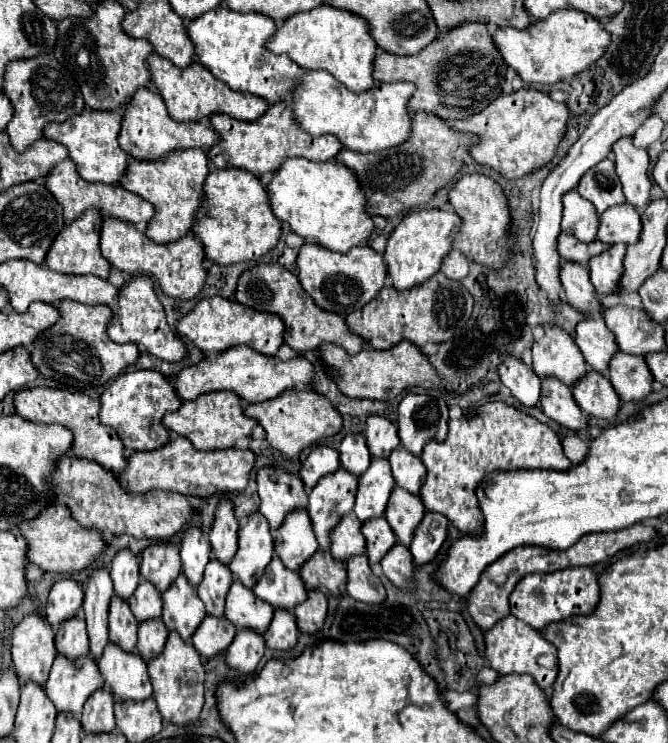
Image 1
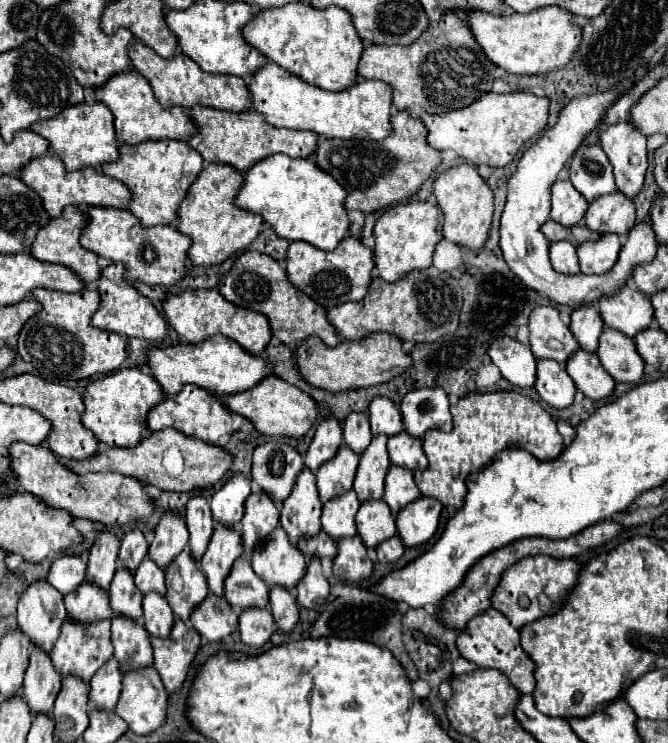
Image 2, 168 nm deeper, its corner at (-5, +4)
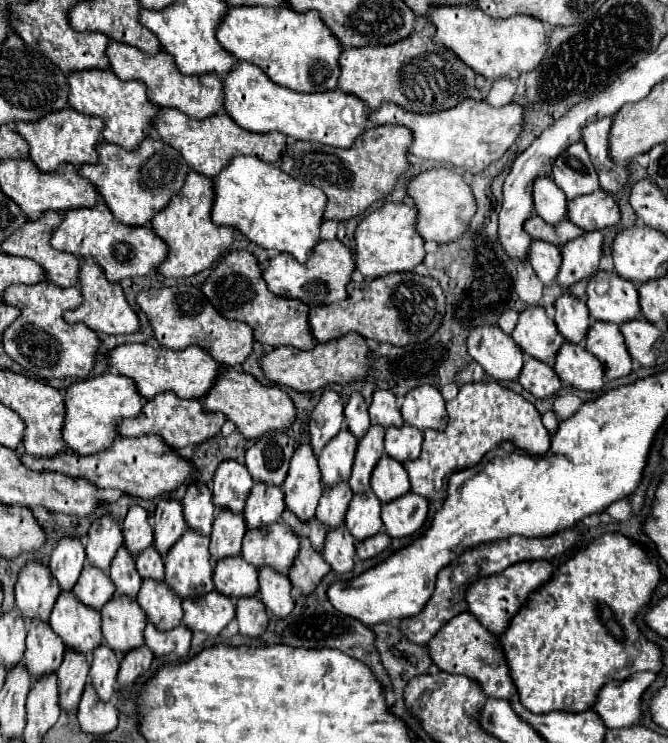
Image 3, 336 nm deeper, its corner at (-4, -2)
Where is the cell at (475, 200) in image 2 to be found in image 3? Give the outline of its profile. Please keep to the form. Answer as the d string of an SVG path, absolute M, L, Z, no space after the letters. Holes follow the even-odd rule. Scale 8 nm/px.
M432 168L412 178L408 184L408 196L418 208L418 232L424 240L434 240L438 244L448 244L462 238L462 232L470 226L476 214L476 200L472 188L464 182L464 176L448 168Z

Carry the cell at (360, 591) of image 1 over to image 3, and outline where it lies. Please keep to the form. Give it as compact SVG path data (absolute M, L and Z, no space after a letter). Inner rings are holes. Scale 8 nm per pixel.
M340 526L336 530L328 530L322 556L332 566L332 570L336 574L346 574L346 572L354 570L356 540L354 540L354 536L350 536L346 526Z

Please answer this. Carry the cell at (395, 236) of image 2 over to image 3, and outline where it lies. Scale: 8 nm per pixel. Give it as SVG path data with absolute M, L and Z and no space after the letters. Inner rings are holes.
M388 202L382 208L366 214L366 218L356 228L356 270L360 270L366 278L378 278L392 272L414 270L422 264L426 250L424 240L416 230L418 210L408 204Z

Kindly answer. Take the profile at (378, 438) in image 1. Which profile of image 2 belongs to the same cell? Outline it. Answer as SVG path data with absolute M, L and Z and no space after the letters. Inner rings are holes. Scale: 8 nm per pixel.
M375 396L369 404L369 420L373 434L387 434L395 436L403 430L403 420L399 408L393 404L393 400L385 396Z

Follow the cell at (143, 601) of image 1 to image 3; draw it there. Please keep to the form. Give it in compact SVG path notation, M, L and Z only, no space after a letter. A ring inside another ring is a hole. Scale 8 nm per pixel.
M154 546L146 548L138 558L136 558L136 570L142 576L142 580L164 580L164 562L162 556L154 550Z

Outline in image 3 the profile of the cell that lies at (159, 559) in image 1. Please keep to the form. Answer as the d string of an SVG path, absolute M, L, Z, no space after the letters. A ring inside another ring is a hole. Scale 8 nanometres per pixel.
M160 500L154 512L154 548L160 552L160 556L166 556L184 532L186 522L182 504L176 500Z

